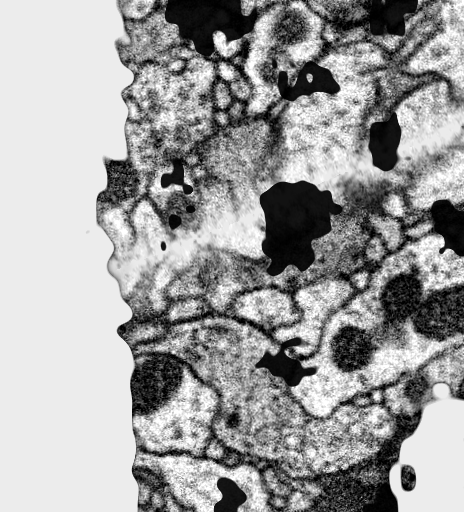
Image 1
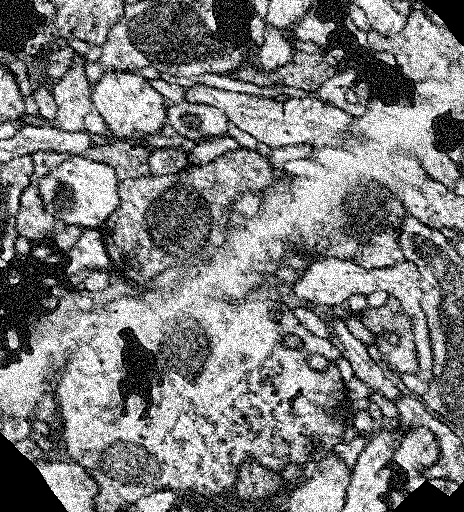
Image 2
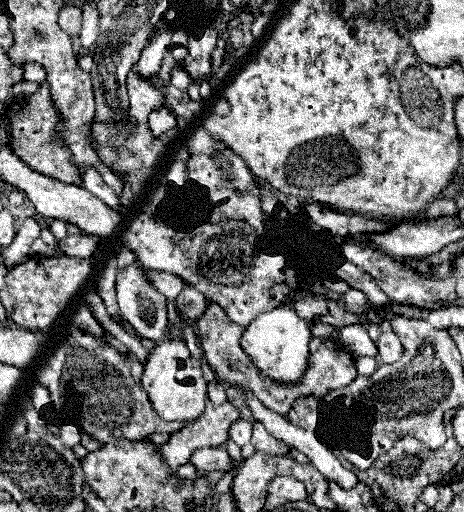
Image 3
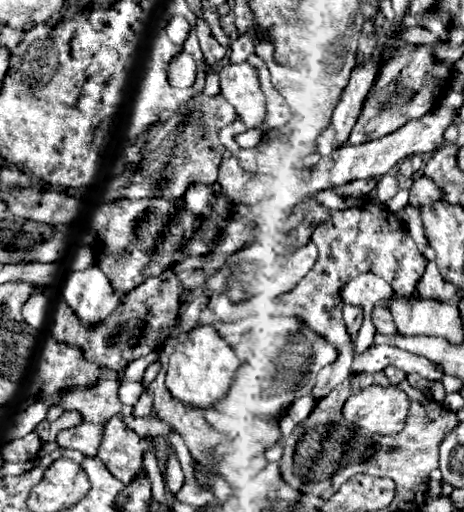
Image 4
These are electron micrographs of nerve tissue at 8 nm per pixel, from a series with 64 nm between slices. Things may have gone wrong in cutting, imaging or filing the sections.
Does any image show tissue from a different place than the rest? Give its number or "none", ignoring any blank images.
1

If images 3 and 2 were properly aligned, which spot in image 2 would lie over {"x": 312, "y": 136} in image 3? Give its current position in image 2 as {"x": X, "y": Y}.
{"x": 205, "y": 371}

